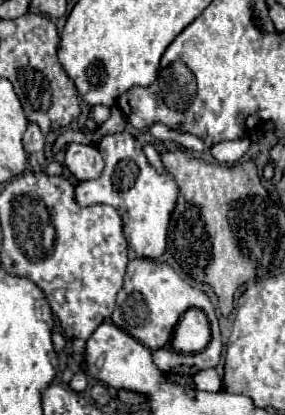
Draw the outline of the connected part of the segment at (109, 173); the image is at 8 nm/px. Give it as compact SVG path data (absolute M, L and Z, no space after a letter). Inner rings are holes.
M127 131L103 137L97 149L105 159L105 171L97 181L95 179L83 181L75 187L77 201L81 205L95 205L95 203L113 205L123 219L123 233L127 237L129 247L137 253L137 257L149 257L149 259L161 257L165 253L169 217L179 193L175 179L169 173L157 173L153 165L147 161L143 145Z

